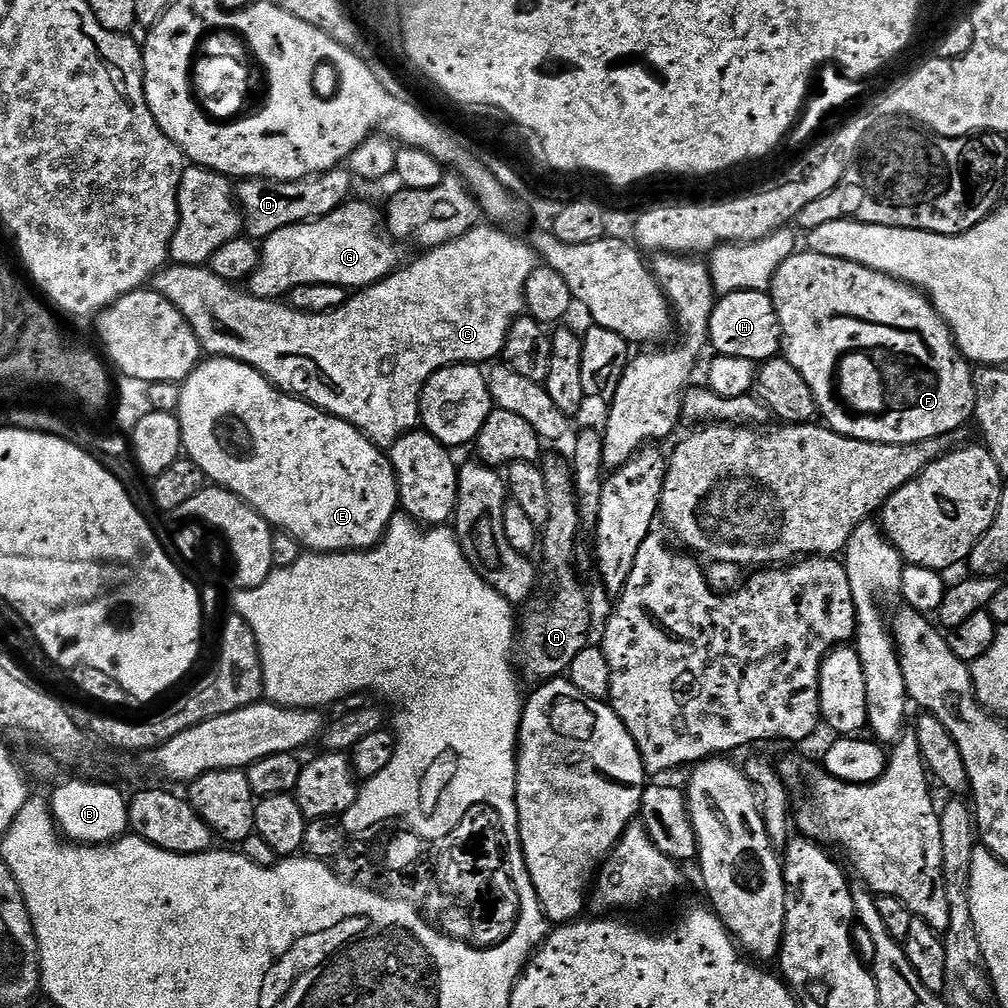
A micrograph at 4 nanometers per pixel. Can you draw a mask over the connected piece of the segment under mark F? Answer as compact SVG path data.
M796 250L778 266L776 273L773 274L770 295L780 323L783 355L792 363L794 370L798 370L802 378L806 378L806 386L810 386L814 394L822 420L824 416L823 423L839 436L875 444L920 444L924 440L933 440L935 436L956 432L973 419L976 411L976 382L973 365L965 360L960 349L956 347L956 339L952 337L947 322L940 317L936 307L920 289L913 288L903 280L896 280L893 276L887 276L874 271L873 268L867 268L849 260L807 250Z

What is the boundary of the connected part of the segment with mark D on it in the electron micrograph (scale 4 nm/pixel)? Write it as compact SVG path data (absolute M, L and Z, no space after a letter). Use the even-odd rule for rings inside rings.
M347 167L332 168L305 180L262 180L244 178L235 185L236 202L244 218L247 235L257 242L291 224L306 224L329 216L336 208L348 203L353 195L354 177Z

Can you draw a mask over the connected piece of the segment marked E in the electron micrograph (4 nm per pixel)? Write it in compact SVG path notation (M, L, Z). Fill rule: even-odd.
M212 356L201 359L200 365L179 385L181 402L178 409L180 422L180 443L187 459L193 460L204 471L205 477L213 485L225 488L242 498L273 529L288 532L305 549L313 552L362 552L380 543L388 523L397 515L400 492L396 489L396 471L392 469L392 461L373 444L363 432L358 431L349 420L343 420L315 408L303 398L297 398L272 384L257 368L244 364L240 360L232 360L228 356Z

